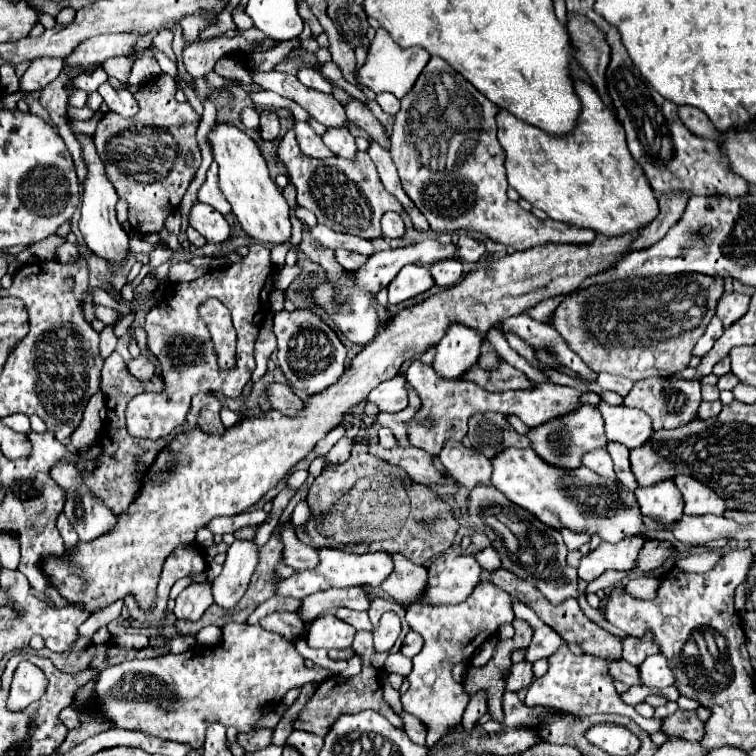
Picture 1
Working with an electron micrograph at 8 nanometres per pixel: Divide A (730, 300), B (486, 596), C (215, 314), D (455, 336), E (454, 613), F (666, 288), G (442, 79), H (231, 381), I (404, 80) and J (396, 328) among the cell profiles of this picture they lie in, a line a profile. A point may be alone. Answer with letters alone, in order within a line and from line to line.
A
B E
C
D
F
G
H
I
J

